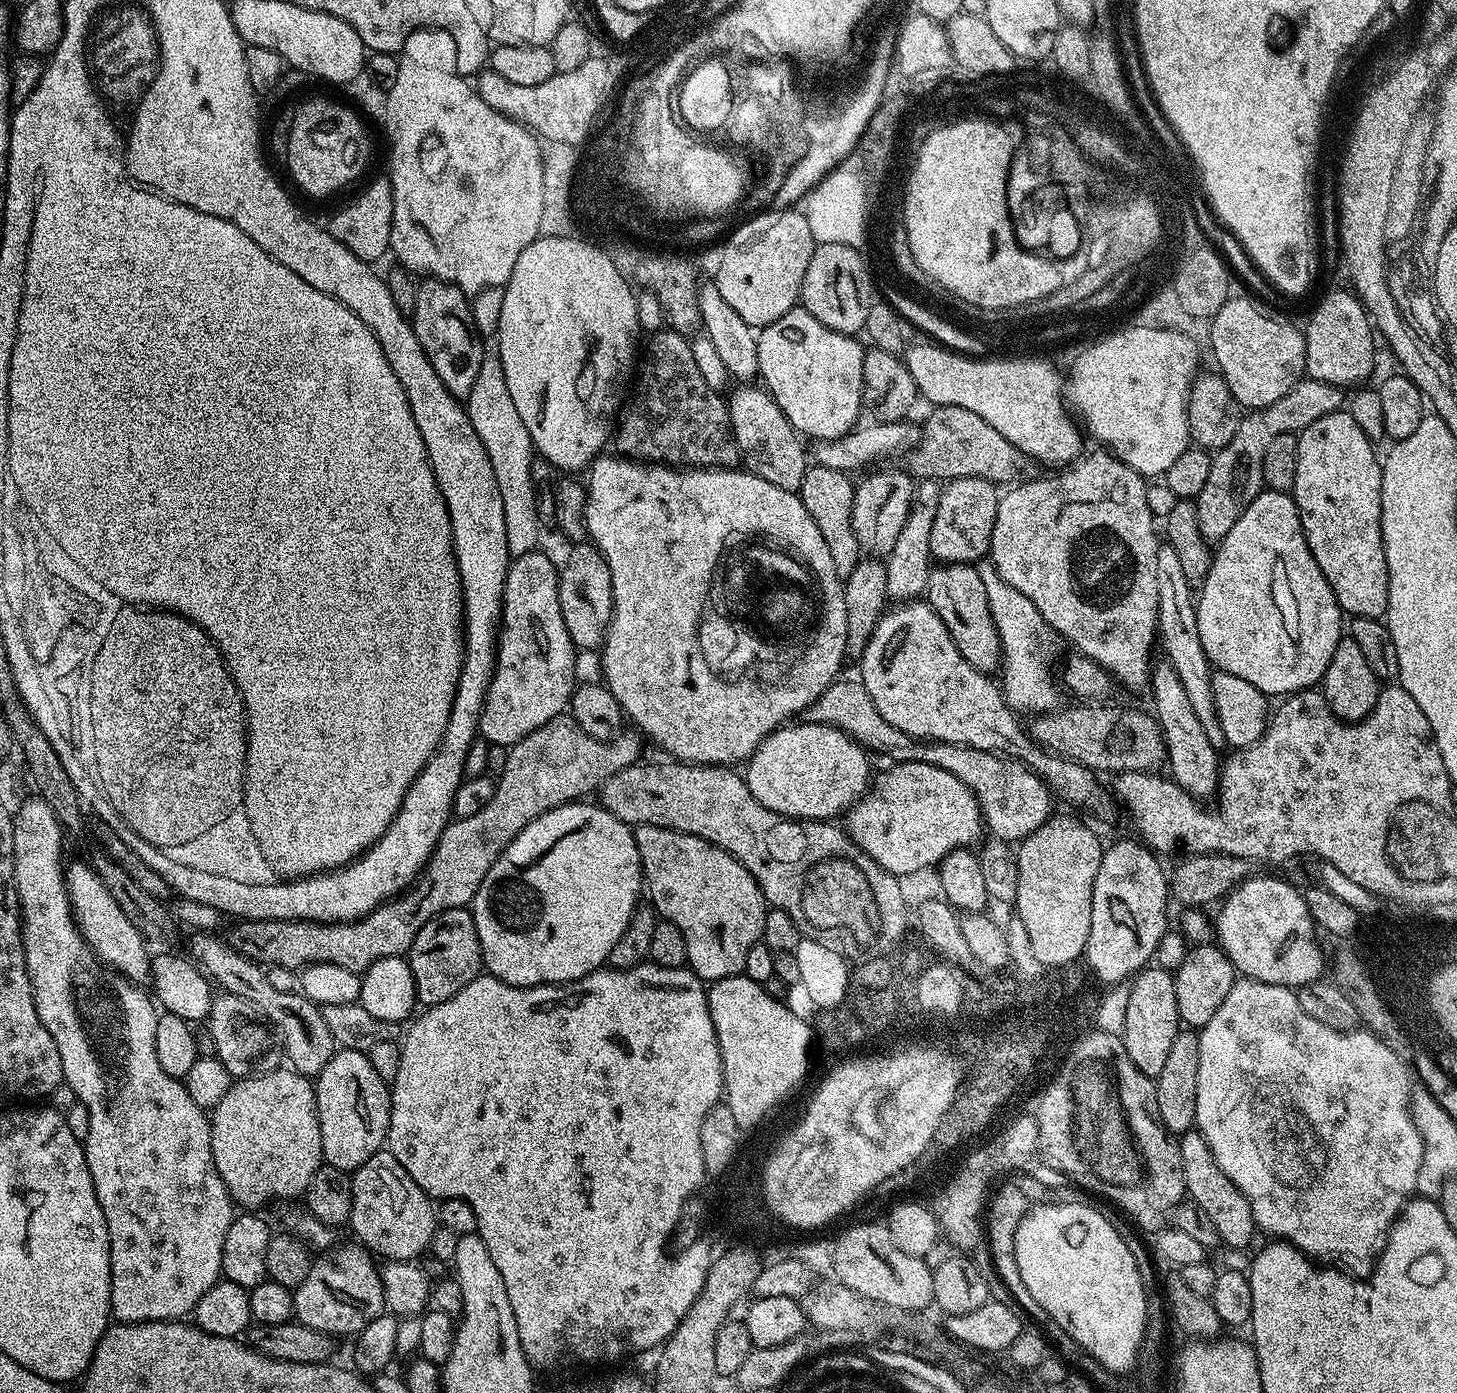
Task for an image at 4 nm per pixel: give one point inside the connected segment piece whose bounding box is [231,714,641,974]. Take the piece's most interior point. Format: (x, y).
(559, 763)

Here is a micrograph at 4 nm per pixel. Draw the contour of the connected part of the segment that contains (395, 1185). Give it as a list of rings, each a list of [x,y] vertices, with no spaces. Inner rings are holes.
[[[381,1150],[375,1152],[366,1162],[362,1162],[362,1166],[358,1166],[355,1172],[351,1173],[351,1178],[352,1209],[348,1224],[350,1229],[352,1228],[353,1234],[357,1236],[353,1237],[377,1257],[384,1256],[385,1261],[406,1260],[412,1262],[423,1257],[428,1252],[430,1238],[434,1238],[436,1233],[438,1212],[434,1206],[432,1209],[433,1201],[428,1193],[421,1190],[418,1182],[414,1182],[414,1178],[410,1178],[410,1174],[406,1174],[402,1162],[398,1162],[398,1158],[394,1158],[392,1152]]]

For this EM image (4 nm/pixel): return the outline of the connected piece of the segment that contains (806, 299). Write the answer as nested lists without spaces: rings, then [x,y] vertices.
[[[817,244],[810,266],[806,266],[806,278],[802,278],[799,303],[822,326],[838,334],[856,336],[863,333],[866,314],[870,314],[874,302],[871,284],[869,262],[857,249],[841,244]]]

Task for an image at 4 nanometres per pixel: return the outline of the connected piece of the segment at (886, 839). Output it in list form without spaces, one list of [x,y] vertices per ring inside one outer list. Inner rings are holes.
[[[901,760],[888,767],[892,768],[886,769],[881,776],[879,773],[860,801],[846,813],[848,837],[866,854],[870,854],[870,858],[874,858],[874,862],[878,862],[882,870],[886,870],[891,876],[905,878],[911,872],[920,872],[931,864],[932,867],[939,865],[943,856],[956,848],[972,846],[979,838],[980,828],[982,832],[980,804],[966,782],[960,782],[954,774],[950,774],[950,770],[938,770],[938,766],[917,760]]]

